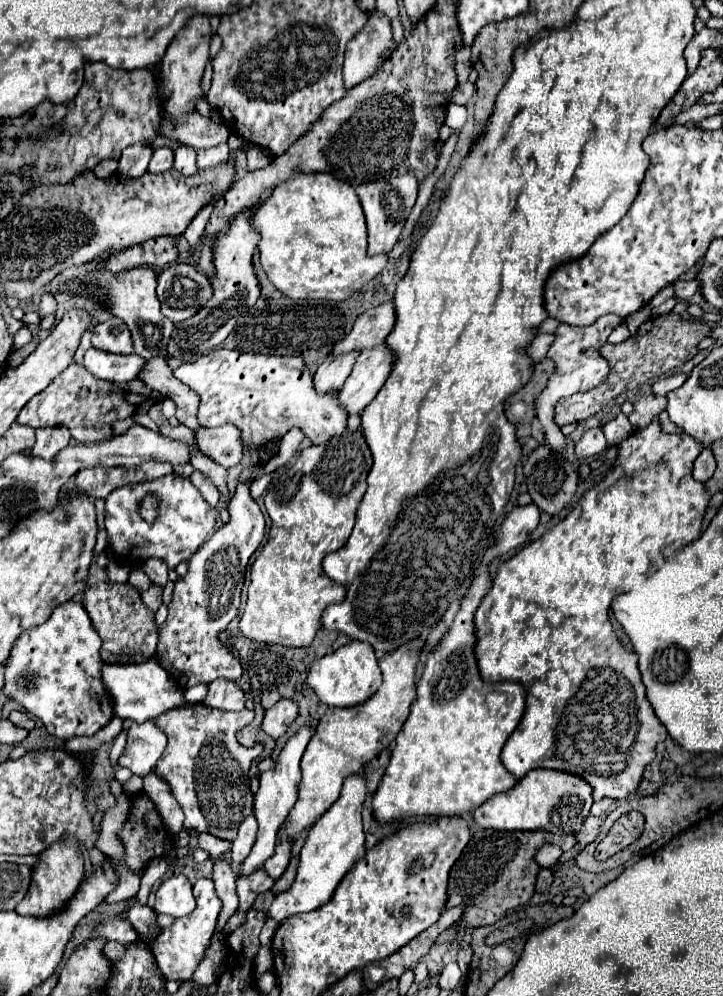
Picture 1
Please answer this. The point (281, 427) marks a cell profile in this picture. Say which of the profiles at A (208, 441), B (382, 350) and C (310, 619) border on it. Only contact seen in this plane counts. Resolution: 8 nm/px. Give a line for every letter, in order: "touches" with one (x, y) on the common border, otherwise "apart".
A: touches (232, 427)
B: touches (342, 404)
C: touches (329, 439)

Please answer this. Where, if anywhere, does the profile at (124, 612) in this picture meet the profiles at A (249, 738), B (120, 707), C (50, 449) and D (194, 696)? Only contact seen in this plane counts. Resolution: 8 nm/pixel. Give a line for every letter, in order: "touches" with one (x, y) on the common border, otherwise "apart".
A: apart
B: touches (130, 662)
C: apart
D: apart

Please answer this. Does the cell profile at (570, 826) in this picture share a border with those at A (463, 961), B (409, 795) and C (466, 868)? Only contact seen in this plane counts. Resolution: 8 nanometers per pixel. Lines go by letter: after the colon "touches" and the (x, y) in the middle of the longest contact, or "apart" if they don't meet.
A: apart
B: touches (495, 794)
C: touches (519, 830)

